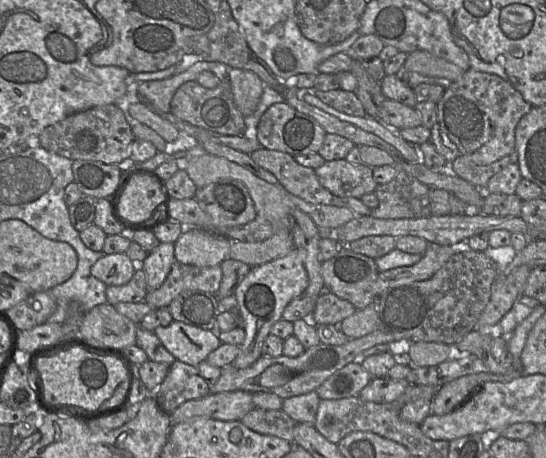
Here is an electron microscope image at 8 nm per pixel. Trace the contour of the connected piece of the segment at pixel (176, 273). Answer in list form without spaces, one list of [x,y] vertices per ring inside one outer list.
[[[174,262],[163,284],[149,290],[144,302],[154,309],[167,308],[170,302],[185,290],[200,290],[216,294],[222,278],[220,265],[199,267]]]

